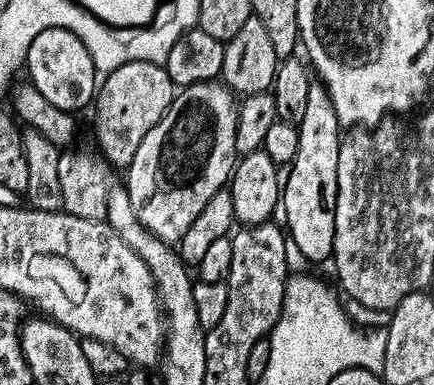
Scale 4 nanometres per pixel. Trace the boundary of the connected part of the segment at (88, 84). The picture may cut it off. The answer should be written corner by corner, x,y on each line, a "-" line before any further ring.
46,28
34,36
34,40
28,49
28,61
26,63
27,81
54,108
77,112
83,106
93,105
98,89
98,72
94,68
94,60
90,60
90,52
86,52
86,44
74,36
74,32
66,32
66,28

